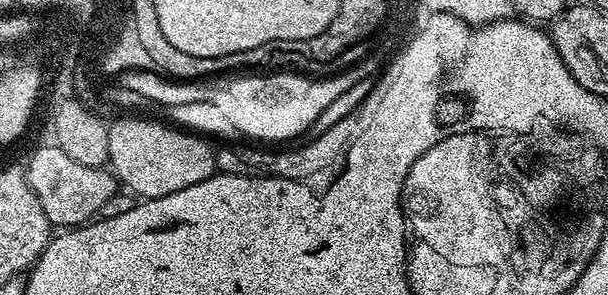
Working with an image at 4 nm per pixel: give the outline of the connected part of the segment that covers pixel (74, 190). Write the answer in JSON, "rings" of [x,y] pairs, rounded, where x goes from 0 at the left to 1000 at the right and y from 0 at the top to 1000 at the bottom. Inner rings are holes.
{"rings":[[[97,495],[44,539],[44,600],[87,773],[125,773],[145,756],[196,641],[191,600],[178,573],[130,556]]]}

